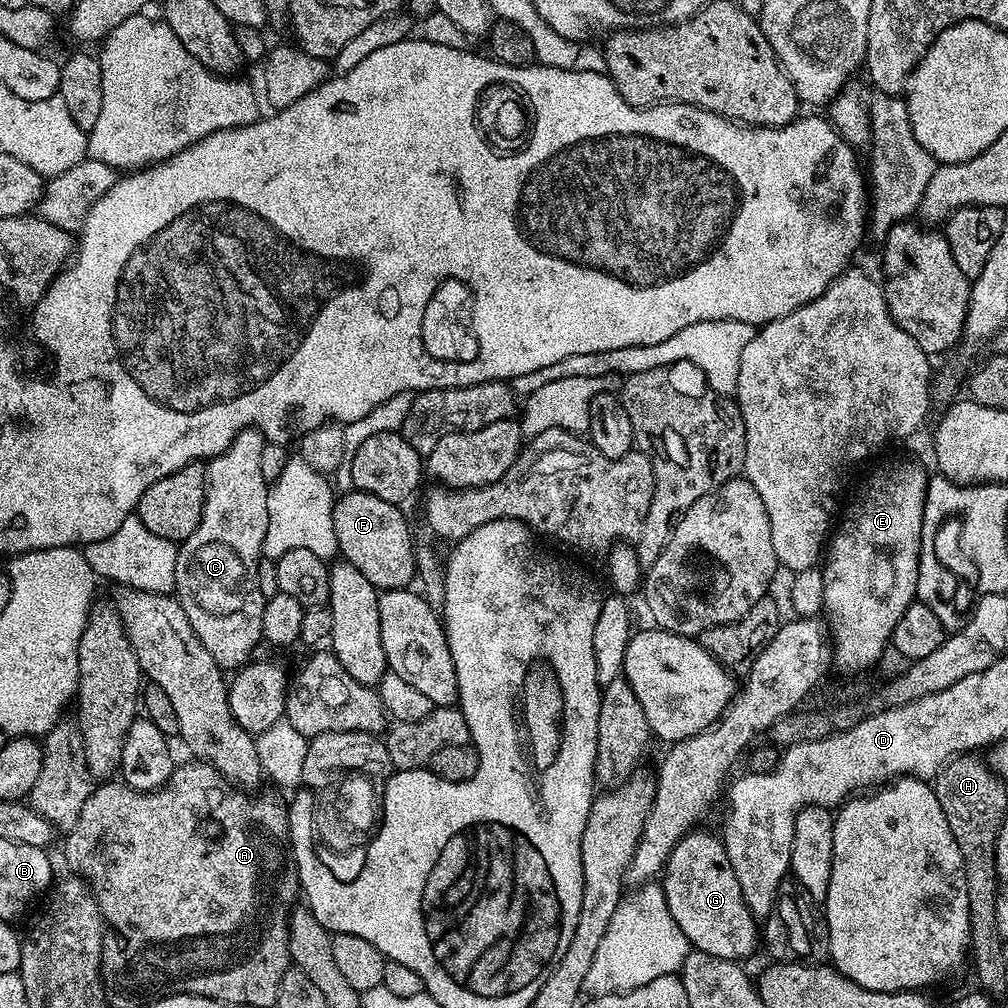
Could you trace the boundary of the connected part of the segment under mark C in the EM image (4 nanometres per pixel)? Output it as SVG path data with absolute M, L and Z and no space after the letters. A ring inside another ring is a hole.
M247 428L237 434L226 451L207 461L202 518L194 534L179 545L177 554L175 598L182 610L186 610L186 618L190 618L194 634L198 634L202 646L210 650L210 658L214 658L221 670L243 668L253 659L252 651L262 644L262 610L266 598L262 590L258 590L258 566L267 532L267 496L270 487L270 481L262 478L260 468L265 443L263 434L257 428Z

